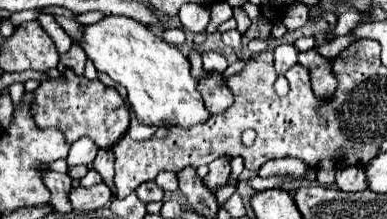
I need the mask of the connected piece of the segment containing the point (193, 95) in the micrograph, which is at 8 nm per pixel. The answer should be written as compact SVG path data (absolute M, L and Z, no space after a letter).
M103 17L103 21L85 27L79 45L83 45L97 71L107 73L115 83L127 89L129 105L139 123L161 129L189 129L209 119L209 111L197 89L199 81L191 75L189 59L175 45L153 35L147 25L129 17Z

